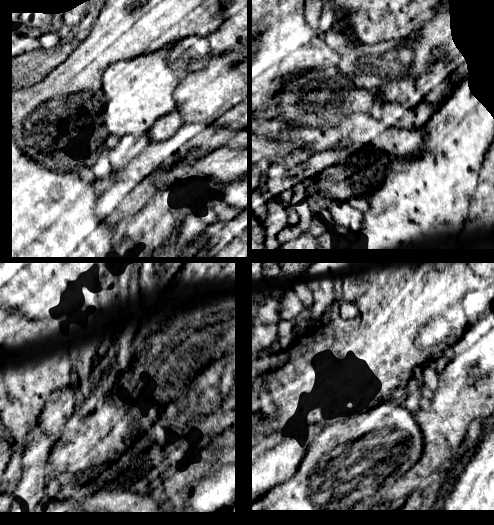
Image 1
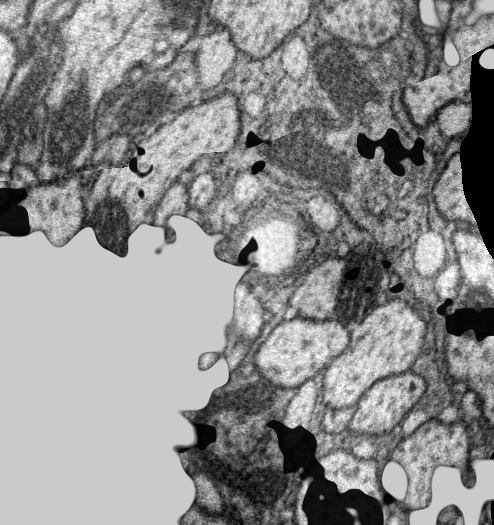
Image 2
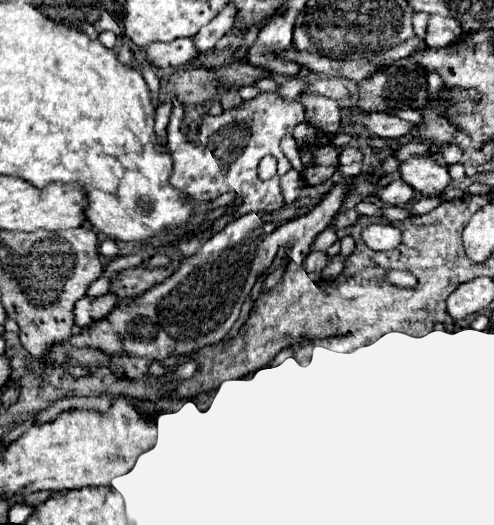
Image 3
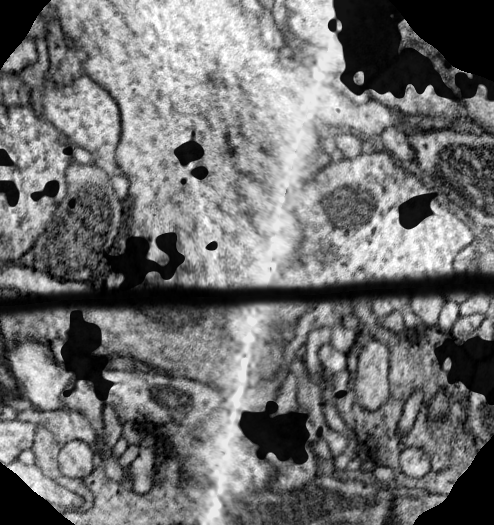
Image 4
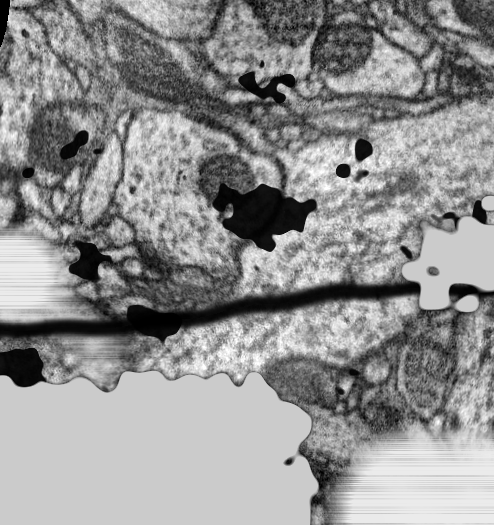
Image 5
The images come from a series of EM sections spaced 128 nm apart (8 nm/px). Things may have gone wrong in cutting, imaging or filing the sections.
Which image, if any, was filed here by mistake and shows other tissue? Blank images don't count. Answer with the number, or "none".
2

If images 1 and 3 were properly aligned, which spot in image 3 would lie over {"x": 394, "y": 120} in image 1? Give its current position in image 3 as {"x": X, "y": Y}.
{"x": 427, "y": 46}

